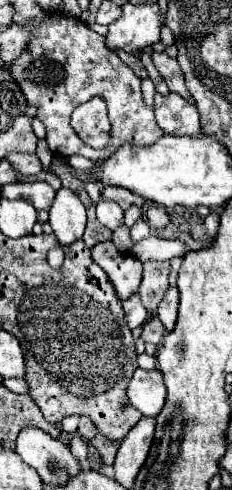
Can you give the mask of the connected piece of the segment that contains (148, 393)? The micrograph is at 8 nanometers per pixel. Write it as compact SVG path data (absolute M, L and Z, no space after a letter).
M136 370L130 384L128 384L128 398L130 404L140 410L144 416L156 416L166 398L164 382L160 370Z

